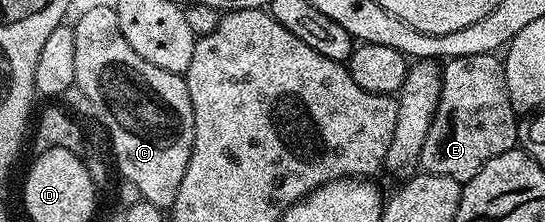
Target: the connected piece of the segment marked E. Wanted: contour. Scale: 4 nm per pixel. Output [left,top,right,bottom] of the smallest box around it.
[420,53,518,184]

